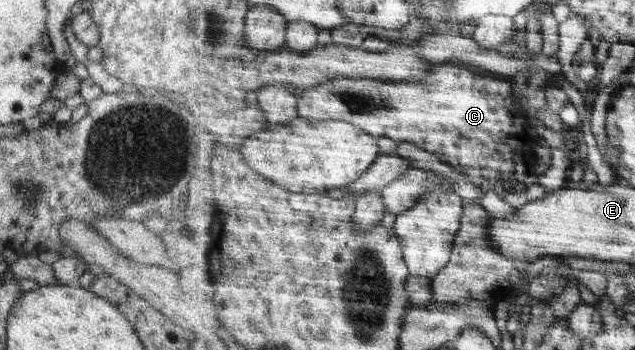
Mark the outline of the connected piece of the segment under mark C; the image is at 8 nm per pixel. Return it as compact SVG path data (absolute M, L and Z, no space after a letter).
M438 63L431 77L422 82L390 82L373 78L340 78L330 80L300 92L300 115L310 121L344 120L376 137L392 137L399 142L409 141L422 150L435 153L442 161L466 173L484 193L497 189L498 183L514 181L516 161L514 154L525 156L528 166L534 167L534 152L541 136L524 111L522 103L514 96L514 83L482 77L464 67Z

